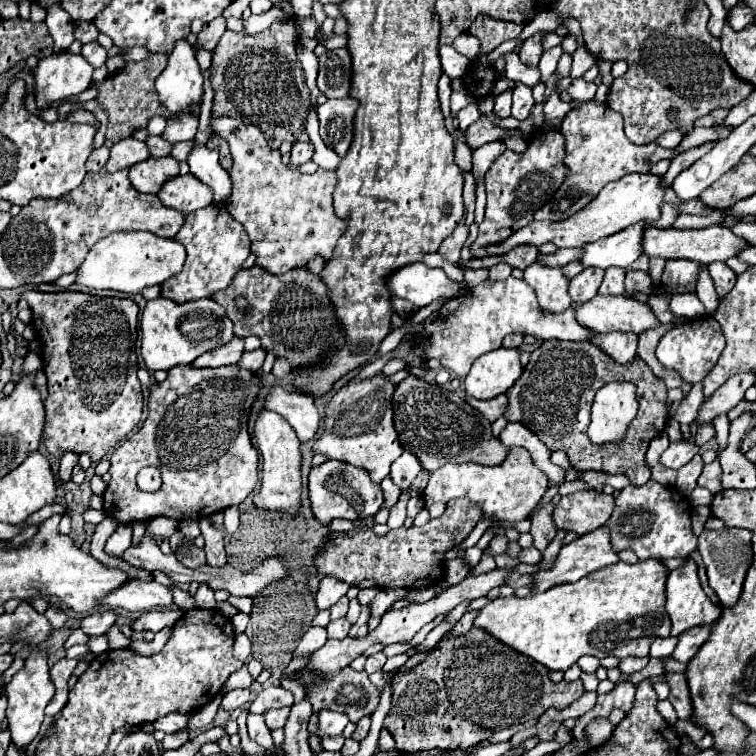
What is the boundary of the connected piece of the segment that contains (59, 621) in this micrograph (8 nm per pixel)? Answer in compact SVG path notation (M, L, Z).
M49 607L49 609L45 611L45 617L49 619L49 623L51 623L55 629L65 627L65 623L67 623L67 619L69 619L69 615L67 615L63 609L55 609L55 607Z

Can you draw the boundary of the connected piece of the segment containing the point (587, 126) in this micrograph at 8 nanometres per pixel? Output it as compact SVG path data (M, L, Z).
M583 103L579 109L571 111L561 127L561 135L565 137L565 165L569 167L569 175L565 177L565 183L557 189L553 199L545 203L537 213L535 219L549 219L549 221L561 221L577 211L581 211L589 201L597 197L597 191L605 187L609 181L617 181L623 175L629 173L649 173L651 165L669 159L673 155L673 149L663 149L657 143L647 145L633 145L623 131L623 119L617 111L613 111L605 103Z

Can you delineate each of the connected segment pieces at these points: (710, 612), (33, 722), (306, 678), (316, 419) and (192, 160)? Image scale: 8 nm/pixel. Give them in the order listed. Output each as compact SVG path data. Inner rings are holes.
M691 559L685 567L669 573L667 613L673 623L673 637L697 625L709 625L717 621L721 615L721 607L711 603L711 599L703 593L697 577L697 565Z
M33 651L29 655L29 659L25 661L25 667L11 679L11 683L7 685L7 693L9 693L9 707L7 707L7 721L9 721L9 731L11 731L11 743L17 749L25 749L39 733L41 723L43 723L43 711L47 707L47 703L53 699L55 695L55 687L49 679L49 665L47 665L47 655Z
M345 667L337 677L329 679L329 681L321 681L321 677L313 677L307 671L301 671L301 675L297 675L297 681L305 685L307 697L311 701L311 705L313 705L313 713L319 713L323 709L341 711L341 713L347 713L353 723L357 723L361 717L373 715L375 709L377 709L377 705L379 705L379 695L381 693L369 681L369 677L367 677L365 671L353 671L351 667Z
M277 385L267 395L267 409L285 417L289 421L289 425L295 429L301 443L315 439L321 417L309 395L301 395L297 391L287 391Z
M193 139L191 153L185 161L189 165L189 173L213 189L215 203L225 203L231 191L231 181L229 181L229 173L219 165L217 159L219 159L219 151L215 149L211 151L205 145L197 143L197 139Z

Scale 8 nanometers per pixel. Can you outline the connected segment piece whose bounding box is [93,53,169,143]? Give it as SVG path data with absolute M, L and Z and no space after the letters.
M149 55L147 59L139 61L139 63L127 63L125 69L121 69L115 75L107 75L103 81L95 83L93 87L99 91L97 101L107 109L109 113L109 129L107 129L107 137L117 143L123 137L131 137L135 129L145 129L147 121L153 115L163 115L169 117L169 111L165 111L165 107L159 103L157 99L157 91L155 91L155 79L161 75L161 71L167 65L167 55Z

